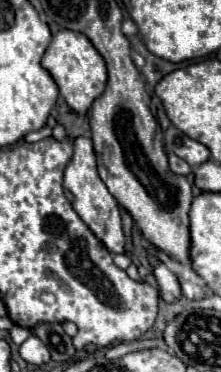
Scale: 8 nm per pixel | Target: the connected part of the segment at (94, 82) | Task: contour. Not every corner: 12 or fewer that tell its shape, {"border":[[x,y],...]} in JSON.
{"border":[[62,29],[42,57],[66,103],[88,111],[108,83],[86,35]]}

